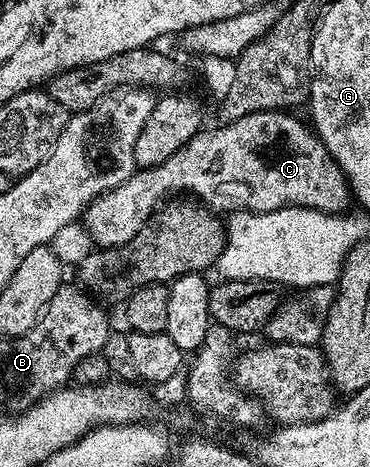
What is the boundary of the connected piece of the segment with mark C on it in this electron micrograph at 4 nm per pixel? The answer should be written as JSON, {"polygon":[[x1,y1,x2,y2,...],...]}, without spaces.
{"polygon":[[269,109,244,115,218,128,203,128,192,135,192,139,188,139,188,143,184,143,184,147,180,147,180,151,176,151,172,159,164,159,164,163,156,167,138,169,128,179,124,179,120,187,100,195,86,208,84,226,90,234,91,242,102,249,117,249,128,243,128,239,132,239,132,235,136,235,140,227,144,227,146,220,158,212,163,202,175,195,189,195,219,215,271,213,289,205,318,209,321,213,342,213,349,210,346,208,350,201,352,205,352,194,342,168,332,159,313,128,305,120,302,122,292,114,293,112,281,109]]}

